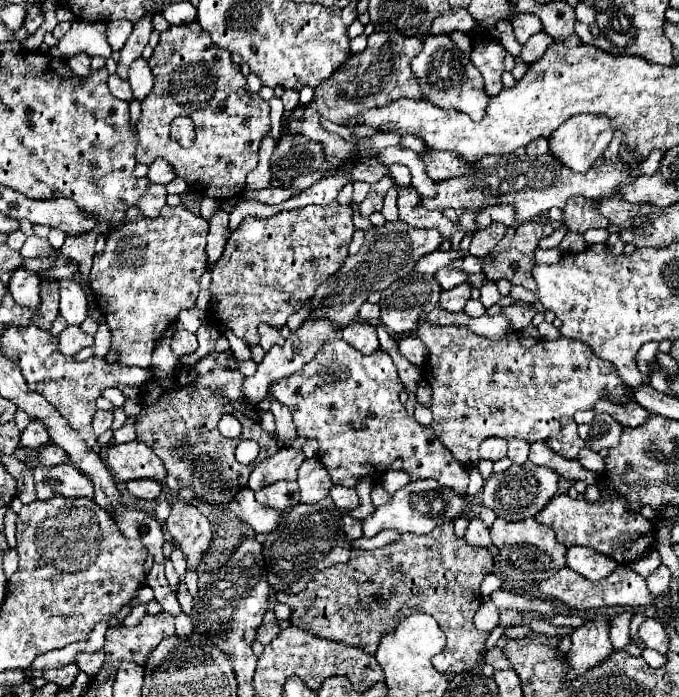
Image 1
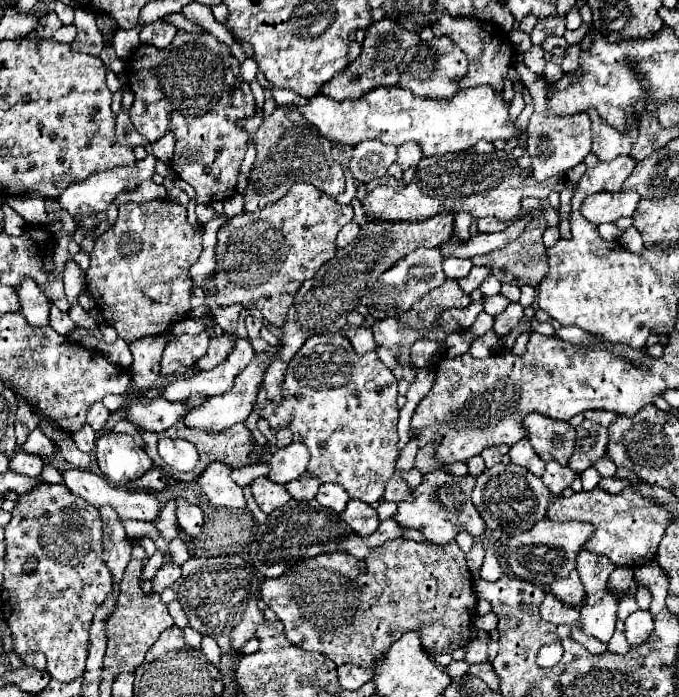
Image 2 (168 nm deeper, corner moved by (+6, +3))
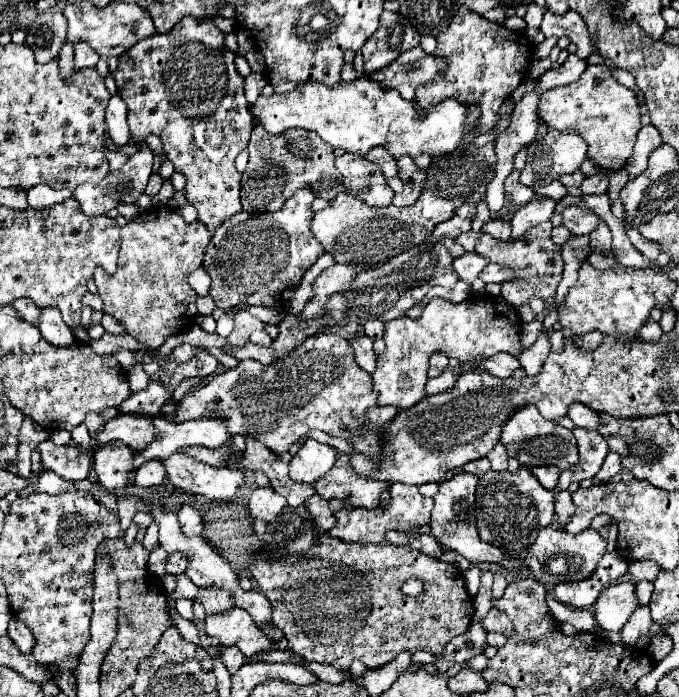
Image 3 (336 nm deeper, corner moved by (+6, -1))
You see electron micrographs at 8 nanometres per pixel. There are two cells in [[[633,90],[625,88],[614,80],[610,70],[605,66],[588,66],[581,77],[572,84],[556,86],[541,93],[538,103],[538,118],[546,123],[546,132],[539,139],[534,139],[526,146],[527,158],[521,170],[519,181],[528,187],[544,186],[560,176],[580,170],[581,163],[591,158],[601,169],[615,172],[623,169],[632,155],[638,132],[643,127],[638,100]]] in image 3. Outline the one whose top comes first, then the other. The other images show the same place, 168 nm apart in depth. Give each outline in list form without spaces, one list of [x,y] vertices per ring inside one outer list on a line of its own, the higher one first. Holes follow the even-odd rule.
[[[588,66],[572,84],[556,86],[541,93],[538,118],[556,130],[581,133],[587,142],[587,157],[601,169],[615,172],[623,169],[632,155],[638,132],[643,127],[638,100],[633,90],[614,80],[605,66]]]
[[[546,125],[544,136],[534,139],[534,142],[530,142],[526,149],[526,163],[521,170],[519,181],[528,187],[548,185],[554,180],[558,180],[562,175],[572,174],[572,172],[580,170],[581,163],[588,158],[588,145],[583,140],[581,133],[571,130],[556,130],[549,125]]]

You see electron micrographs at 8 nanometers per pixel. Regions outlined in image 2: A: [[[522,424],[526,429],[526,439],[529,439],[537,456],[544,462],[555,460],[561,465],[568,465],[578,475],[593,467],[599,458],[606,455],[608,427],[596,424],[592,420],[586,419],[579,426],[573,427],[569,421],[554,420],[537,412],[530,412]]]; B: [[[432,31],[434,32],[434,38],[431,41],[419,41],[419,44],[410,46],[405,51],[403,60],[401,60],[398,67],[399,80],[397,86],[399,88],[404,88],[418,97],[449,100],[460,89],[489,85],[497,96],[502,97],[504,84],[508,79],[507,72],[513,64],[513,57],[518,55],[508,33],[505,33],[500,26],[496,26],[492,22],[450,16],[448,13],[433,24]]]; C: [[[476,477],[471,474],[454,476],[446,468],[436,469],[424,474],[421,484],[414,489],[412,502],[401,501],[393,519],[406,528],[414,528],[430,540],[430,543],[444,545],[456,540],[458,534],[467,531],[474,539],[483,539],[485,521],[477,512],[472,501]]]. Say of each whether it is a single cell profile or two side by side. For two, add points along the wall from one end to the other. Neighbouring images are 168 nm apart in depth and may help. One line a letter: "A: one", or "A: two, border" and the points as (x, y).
A: two, border (575, 427), (572, 454), (568, 459), (568, 464)
B: two, border (434, 37), (447, 35), (460, 47), (465, 56), (466, 74), (459, 83), (460, 88)
C: one

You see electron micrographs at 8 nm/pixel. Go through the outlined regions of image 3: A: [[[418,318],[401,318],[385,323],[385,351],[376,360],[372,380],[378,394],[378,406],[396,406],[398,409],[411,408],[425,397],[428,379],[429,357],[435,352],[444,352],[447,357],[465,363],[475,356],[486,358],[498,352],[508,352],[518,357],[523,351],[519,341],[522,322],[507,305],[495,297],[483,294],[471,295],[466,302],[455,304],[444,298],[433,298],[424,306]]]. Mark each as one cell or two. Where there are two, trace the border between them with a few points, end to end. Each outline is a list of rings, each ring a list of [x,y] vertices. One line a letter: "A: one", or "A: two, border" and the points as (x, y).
A: one

